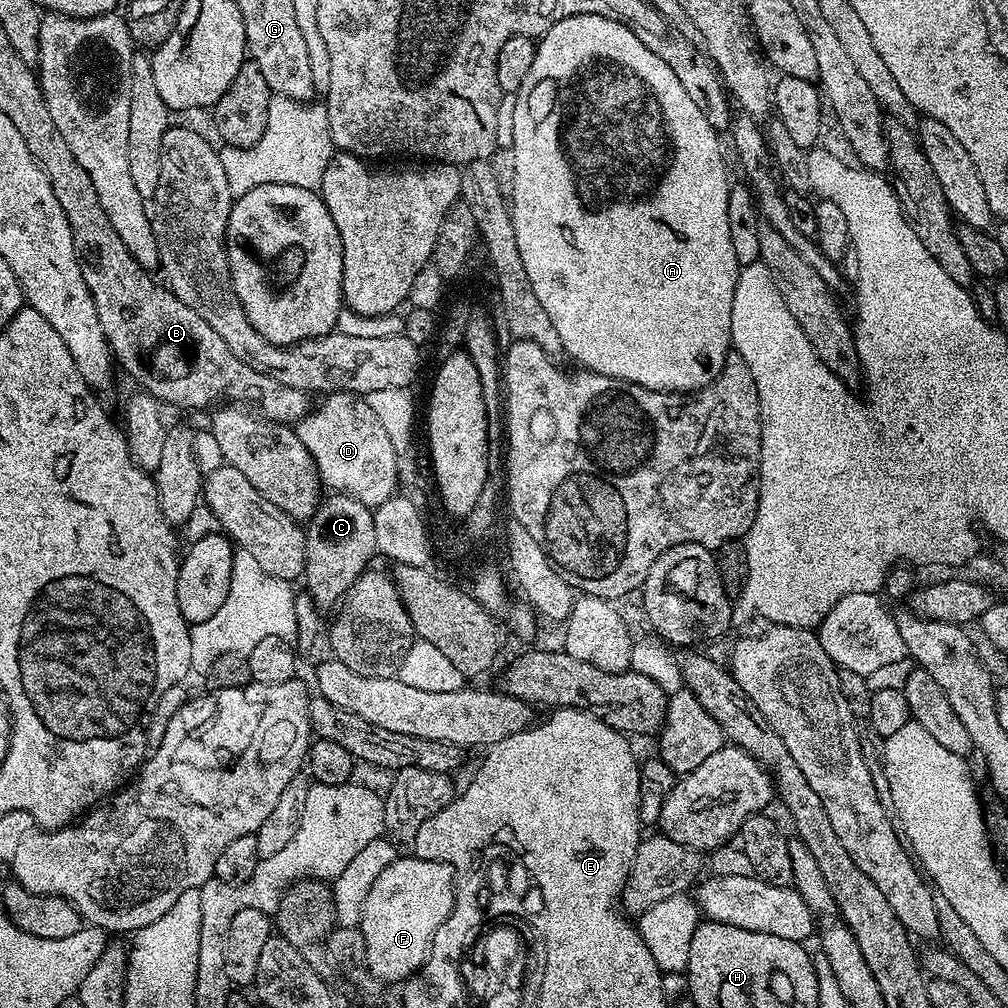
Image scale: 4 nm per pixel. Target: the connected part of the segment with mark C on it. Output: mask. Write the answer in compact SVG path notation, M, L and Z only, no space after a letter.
M328 494L323 497L319 508L307 521L305 546L306 558L305 568L302 575L307 595L312 597L312 603L317 609L335 609L339 605L342 597L354 586L356 579L369 567L372 556L377 555L376 539L374 538L374 518L373 509L367 504L358 502L358 498L343 494Z

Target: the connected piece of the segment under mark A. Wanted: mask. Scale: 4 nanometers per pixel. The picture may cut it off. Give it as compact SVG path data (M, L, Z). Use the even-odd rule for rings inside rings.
M578 14L562 18L562 22L539 37L534 66L530 66L526 82L522 82L514 111L510 207L522 266L526 266L530 286L534 286L538 302L542 302L546 314L550 314L550 322L554 322L554 330L558 330L558 338L564 343L564 352L572 355L581 369L659 392L695 394L699 388L714 382L724 368L732 343L730 310L738 265L734 245L730 242L730 222L726 222L730 179L716 136L719 136L717 129L712 128L710 122L706 122L706 114L694 106L690 94L686 94L682 82L678 82L678 74L674 74L654 50L648 50L622 22L598 14Z

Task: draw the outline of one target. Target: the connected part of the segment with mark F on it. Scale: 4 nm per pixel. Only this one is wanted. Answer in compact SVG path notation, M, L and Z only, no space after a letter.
M415 854L401 855L374 881L370 886L370 894L366 894L366 902L362 906L359 929L366 942L366 962L381 982L388 980L407 981L408 977L419 972L424 961L430 955L432 939L436 931L443 924L449 923L450 915L455 909L455 894L453 892L453 871L451 864L444 864L440 860L423 860Z

